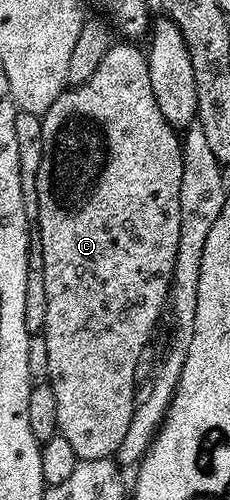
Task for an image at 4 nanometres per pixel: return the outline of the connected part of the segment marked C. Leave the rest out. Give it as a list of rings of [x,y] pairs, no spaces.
[[[120,40],[120,43],[109,45],[106,56],[102,56],[102,64],[94,68],[94,76],[86,80],[81,86],[68,86],[64,89],[54,104],[42,117],[42,164],[38,164],[38,216],[34,223],[35,229],[42,236],[42,272],[46,272],[46,324],[42,331],[46,340],[46,353],[50,359],[50,372],[47,383],[54,388],[54,397],[58,399],[58,433],[70,443],[70,448],[74,448],[79,461],[102,460],[112,458],[118,452],[119,445],[129,431],[131,418],[135,416],[138,395],[136,396],[136,373],[140,370],[140,361],[144,358],[144,349],[152,342],[152,333],[156,330],[156,325],[160,322],[160,317],[165,317],[166,307],[169,305],[169,290],[172,287],[172,277],[174,276],[175,257],[178,253],[178,240],[181,231],[182,217],[181,205],[179,203],[179,192],[182,183],[183,168],[183,148],[181,146],[181,135],[177,133],[173,126],[162,116],[162,111],[158,108],[158,100],[154,100],[154,92],[150,88],[150,76],[148,75],[148,55],[139,45],[128,40]]]

